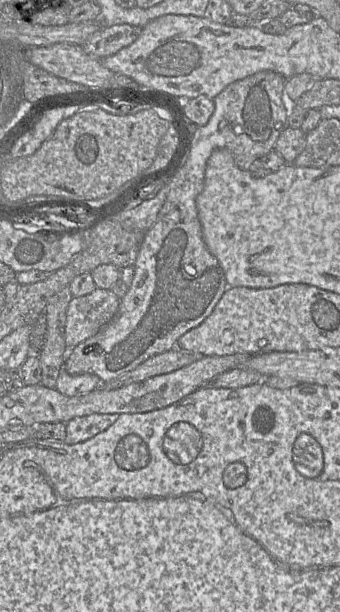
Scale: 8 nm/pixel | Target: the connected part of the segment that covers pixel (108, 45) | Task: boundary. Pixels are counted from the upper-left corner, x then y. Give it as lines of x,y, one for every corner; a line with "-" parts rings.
129,24
101,28
91,35
81,46
89,56
104,59
132,44
141,32
142,28

